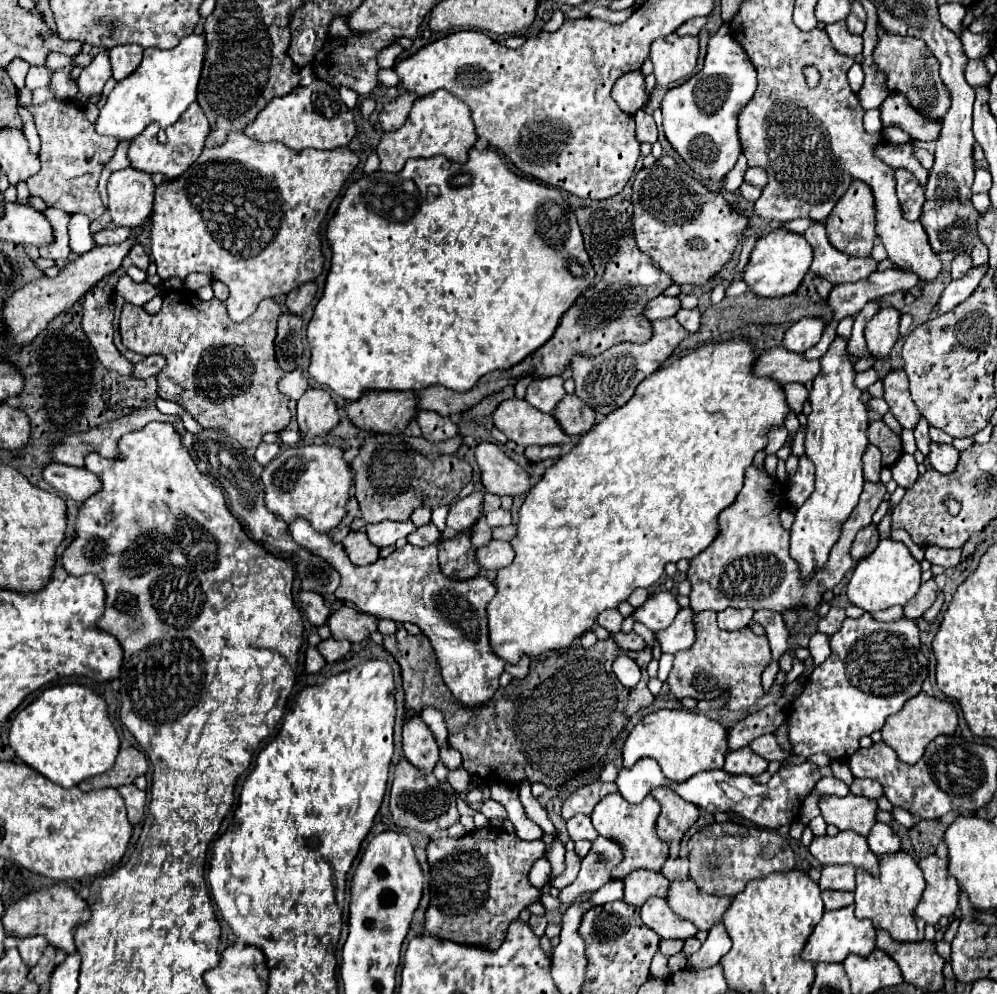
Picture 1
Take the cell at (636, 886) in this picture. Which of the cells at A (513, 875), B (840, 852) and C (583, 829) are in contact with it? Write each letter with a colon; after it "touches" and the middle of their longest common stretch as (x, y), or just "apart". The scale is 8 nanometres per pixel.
A: apart
B: apart
C: apart

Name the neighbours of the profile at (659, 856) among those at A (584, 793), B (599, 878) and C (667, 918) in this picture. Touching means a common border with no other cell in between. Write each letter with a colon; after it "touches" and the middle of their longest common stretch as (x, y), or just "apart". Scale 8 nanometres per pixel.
A: touches (601, 799)
B: touches (621, 849)
C: apart

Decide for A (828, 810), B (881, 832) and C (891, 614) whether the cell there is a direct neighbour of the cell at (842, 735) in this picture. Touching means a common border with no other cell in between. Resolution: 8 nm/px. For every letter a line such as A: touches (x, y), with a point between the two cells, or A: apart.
A: apart
B: apart
C: touches (884, 621)

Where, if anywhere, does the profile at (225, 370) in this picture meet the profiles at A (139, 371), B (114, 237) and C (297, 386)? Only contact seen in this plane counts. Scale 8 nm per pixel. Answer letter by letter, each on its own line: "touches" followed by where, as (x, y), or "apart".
A: touches (163, 357)
B: apart
C: touches (279, 390)

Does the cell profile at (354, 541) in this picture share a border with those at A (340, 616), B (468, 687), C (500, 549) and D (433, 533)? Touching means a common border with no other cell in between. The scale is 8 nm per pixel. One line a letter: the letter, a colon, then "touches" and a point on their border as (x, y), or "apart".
A: apart
B: touches (351, 562)
C: apart
D: apart

